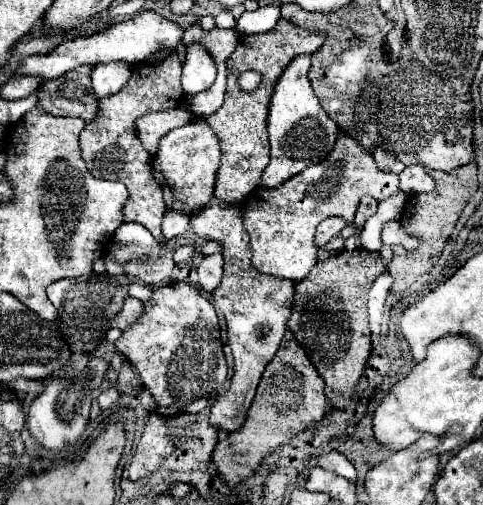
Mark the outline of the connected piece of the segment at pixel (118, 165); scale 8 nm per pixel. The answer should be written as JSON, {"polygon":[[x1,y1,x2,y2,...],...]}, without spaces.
{"polygon":[[177,53,167,57,163,65,147,65,137,63,133,67,131,79,127,81,127,87,123,87,119,93,99,101,99,113,93,121,89,121,83,131,79,133,79,147,81,157,87,163,87,169,97,179,109,179,109,181,123,181,129,189,129,201,125,205,125,221,135,221,145,225,153,237,163,243,165,237,161,233,161,221,165,217,165,203,161,197,161,189,157,187,151,165,149,165,149,153,145,151,143,143,137,137,135,121,147,113,153,111,165,111,171,107,179,107,183,101,183,89,179,83,179,71,181,63,177,59]]}

